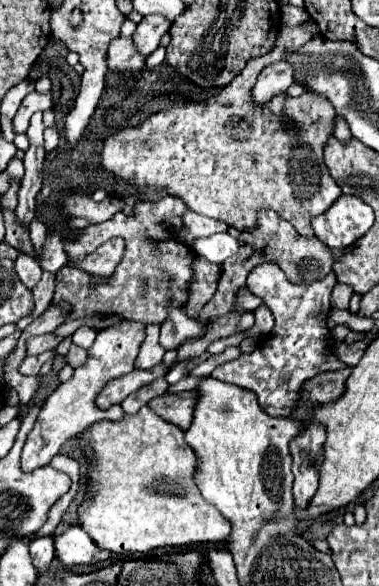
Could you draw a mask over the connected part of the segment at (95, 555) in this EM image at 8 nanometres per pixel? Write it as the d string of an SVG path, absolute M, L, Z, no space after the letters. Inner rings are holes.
M79 524L69 526L67 532L61 536L55 536L55 556L65 566L75 564L93 564L111 558L109 550L101 550L85 530L81 530Z

